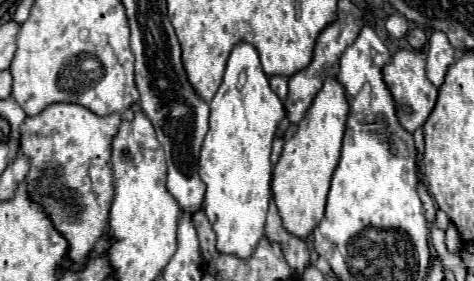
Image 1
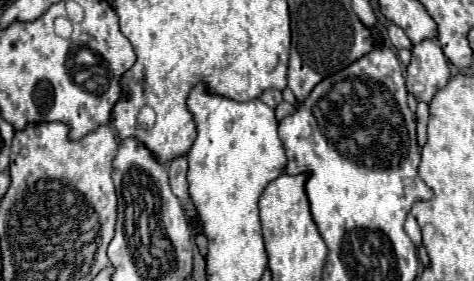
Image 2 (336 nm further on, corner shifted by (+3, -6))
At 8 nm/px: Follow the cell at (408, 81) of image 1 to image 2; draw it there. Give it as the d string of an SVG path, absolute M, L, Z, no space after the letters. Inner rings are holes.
M423 40L413 46L413 58L407 66L407 90L417 98L431 102L437 90L445 88L451 70L437 40Z

